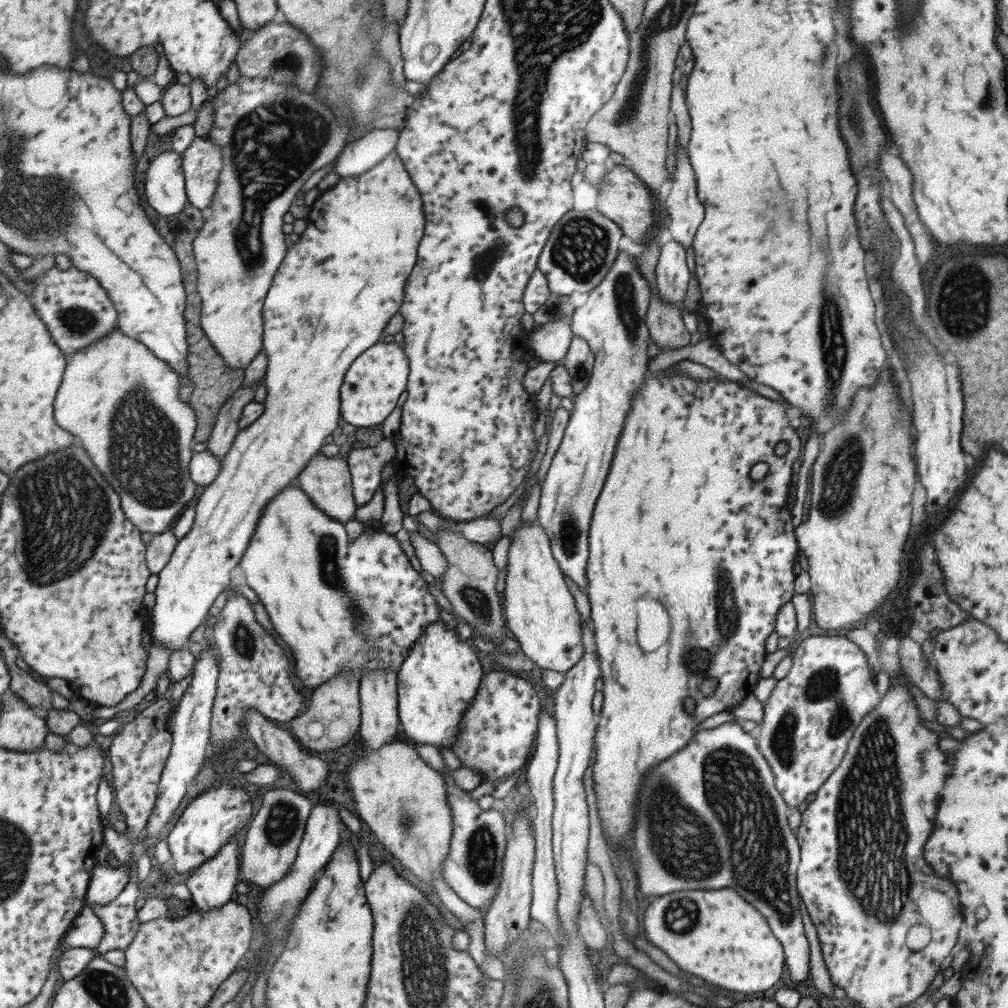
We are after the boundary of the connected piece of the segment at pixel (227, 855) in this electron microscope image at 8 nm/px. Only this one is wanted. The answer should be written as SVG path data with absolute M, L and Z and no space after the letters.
M231 840L222 851L191 872L185 884L196 910L214 910L233 903L236 886L242 881L239 840Z

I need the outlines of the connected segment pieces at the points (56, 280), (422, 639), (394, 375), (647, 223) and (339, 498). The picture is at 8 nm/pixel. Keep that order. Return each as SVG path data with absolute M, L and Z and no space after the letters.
M75 266L67 271L51 268L33 279L34 294L30 297L38 315L47 323L54 342L59 348L73 356L91 344L105 340L120 321L118 308L108 295L107 289L93 277Z
M440 618L429 623L408 648L396 672L397 715L403 734L414 740L416 744L432 745L439 750L440 748L451 750L451 744L458 733L459 720L465 708L469 708L473 696L477 694L482 676L483 672L473 646L468 646L462 641L456 630L444 624Z
M393 341L389 344L378 342L373 344L366 351L363 351L345 371L342 383L339 389L339 412L341 418L356 427L369 428L376 424L382 423L385 417L395 408L401 392L406 390L406 382L409 367L408 360L402 348Z
M624 164L609 167L609 170L603 175L602 183L599 185L598 195L596 196L595 210L614 224L617 224L623 236L643 248L647 247L649 240L653 238L649 235L649 232L653 228L661 228L663 231L668 221L666 220L667 212L662 206L655 204L652 192Z
M315 453L298 474L296 486L310 497L320 511L343 524L351 520L357 506L351 495L350 472L345 459Z

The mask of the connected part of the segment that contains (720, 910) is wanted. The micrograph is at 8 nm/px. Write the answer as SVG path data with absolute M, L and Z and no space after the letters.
M729 888L681 890L658 896L645 908L641 926L653 946L665 952L683 972L693 974L689 978L693 986L704 986L703 980L707 980L733 992L760 993L783 974L782 944L773 938L763 916Z

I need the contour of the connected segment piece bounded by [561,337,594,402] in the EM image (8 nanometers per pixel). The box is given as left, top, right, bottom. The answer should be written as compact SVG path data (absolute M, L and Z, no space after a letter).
M572 337L567 352L561 360L572 384L573 395L569 396L573 402L575 393L586 385L587 378L592 373L594 354L585 341L579 337Z

